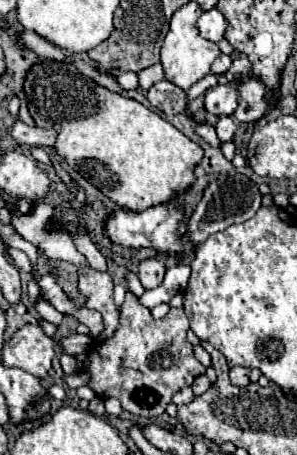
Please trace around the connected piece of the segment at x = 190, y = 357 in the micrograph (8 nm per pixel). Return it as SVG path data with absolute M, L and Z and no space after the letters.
M128 290L114 336L104 342L94 342L88 350L90 366L86 370L92 376L88 386L102 398L116 396L122 402L122 408L130 414L142 418L164 414L172 396L206 372L194 358L192 344L186 340L188 328L188 318L182 308L170 308L162 320L154 320L150 310Z

